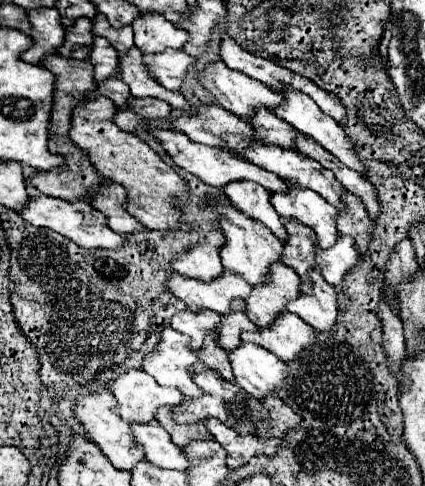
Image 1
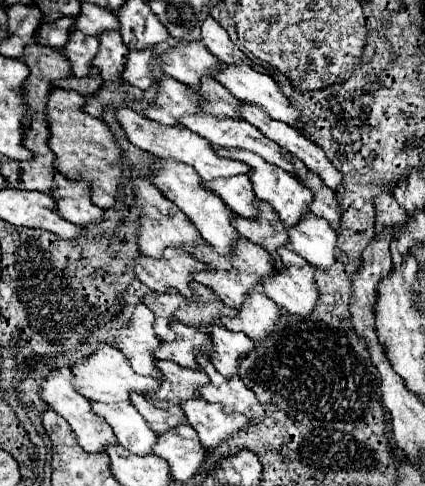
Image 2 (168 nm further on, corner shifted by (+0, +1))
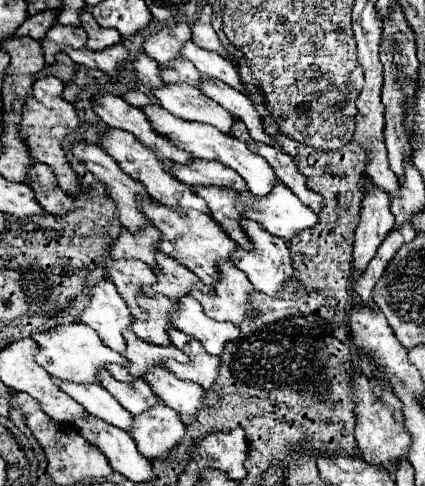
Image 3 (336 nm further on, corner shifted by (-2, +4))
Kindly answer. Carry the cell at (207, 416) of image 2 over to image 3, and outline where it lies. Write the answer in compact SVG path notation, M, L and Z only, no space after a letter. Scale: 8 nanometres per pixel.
M149 368L149 372L145 372L145 382L161 402L181 416L183 424L189 424L191 414L195 414L203 404L203 388L199 384L179 380L165 368Z

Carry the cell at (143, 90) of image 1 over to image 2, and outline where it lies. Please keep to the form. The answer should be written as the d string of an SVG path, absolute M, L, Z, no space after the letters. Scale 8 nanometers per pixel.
M107 31L99 37L99 41L101 41L101 47L93 59L93 65L101 71L105 81L125 83L123 71L125 71L129 47L123 43L119 31Z

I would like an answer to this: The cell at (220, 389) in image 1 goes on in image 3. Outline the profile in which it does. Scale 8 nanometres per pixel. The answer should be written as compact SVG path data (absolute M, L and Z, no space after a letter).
M131 330L125 332L125 344L127 344L125 358L129 360L129 364L125 368L109 364L109 368L107 368L115 376L115 380L121 380L121 382L129 382L131 378L145 376L145 372L151 366L163 366L165 360L169 360L169 358L175 358L177 362L189 362L189 356L183 354L181 350L177 350L175 346L149 344L149 342L137 338Z

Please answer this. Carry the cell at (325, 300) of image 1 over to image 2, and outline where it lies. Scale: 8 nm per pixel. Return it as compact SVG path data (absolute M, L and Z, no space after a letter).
M281 247L279 255L285 271L263 279L265 295L291 315L309 315L319 301L319 289L315 289L313 279L315 269L287 247Z

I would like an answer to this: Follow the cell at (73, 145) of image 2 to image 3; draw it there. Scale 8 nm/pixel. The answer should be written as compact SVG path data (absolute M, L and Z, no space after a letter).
M41 76L33 82L33 90L27 96L27 102L23 106L21 112L21 136L29 148L31 158L47 164L49 168L53 168L53 174L57 178L57 184L65 190L65 192L79 192L81 188L77 188L77 174L71 170L69 162L65 160L65 152L61 148L61 142L67 134L77 132L79 128L79 118L77 112L73 108L73 104L65 102L61 98L63 92L63 82L55 76Z

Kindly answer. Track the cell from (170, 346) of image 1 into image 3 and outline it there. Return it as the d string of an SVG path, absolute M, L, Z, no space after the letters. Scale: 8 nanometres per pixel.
M101 280L91 288L87 298L89 306L79 314L79 320L89 324L105 342L105 346L125 354L125 340L121 332L131 328L133 314L129 312L121 294L117 294L117 288L113 288L109 280Z

